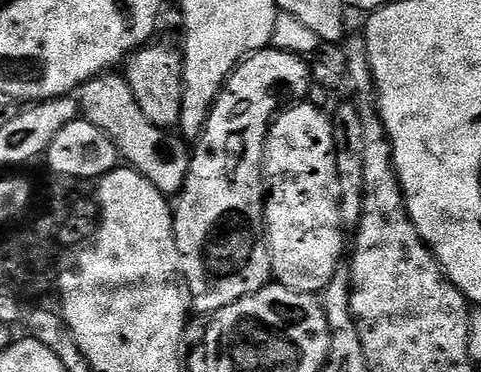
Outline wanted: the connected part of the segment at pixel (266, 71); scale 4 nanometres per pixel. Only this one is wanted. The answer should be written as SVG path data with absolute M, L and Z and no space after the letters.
M269 47L244 58L228 76L224 90L218 95L206 127L191 150L190 171L186 175L184 190L174 198L172 214L176 246L180 252L182 281L195 312L197 309L205 315L217 313L222 307L230 307L230 303L238 303L238 299L246 295L254 295L273 280L264 224L264 155L268 143L268 127L285 103L303 102L307 98L304 96L307 95L308 88L313 88L313 85L312 71L305 58Z

